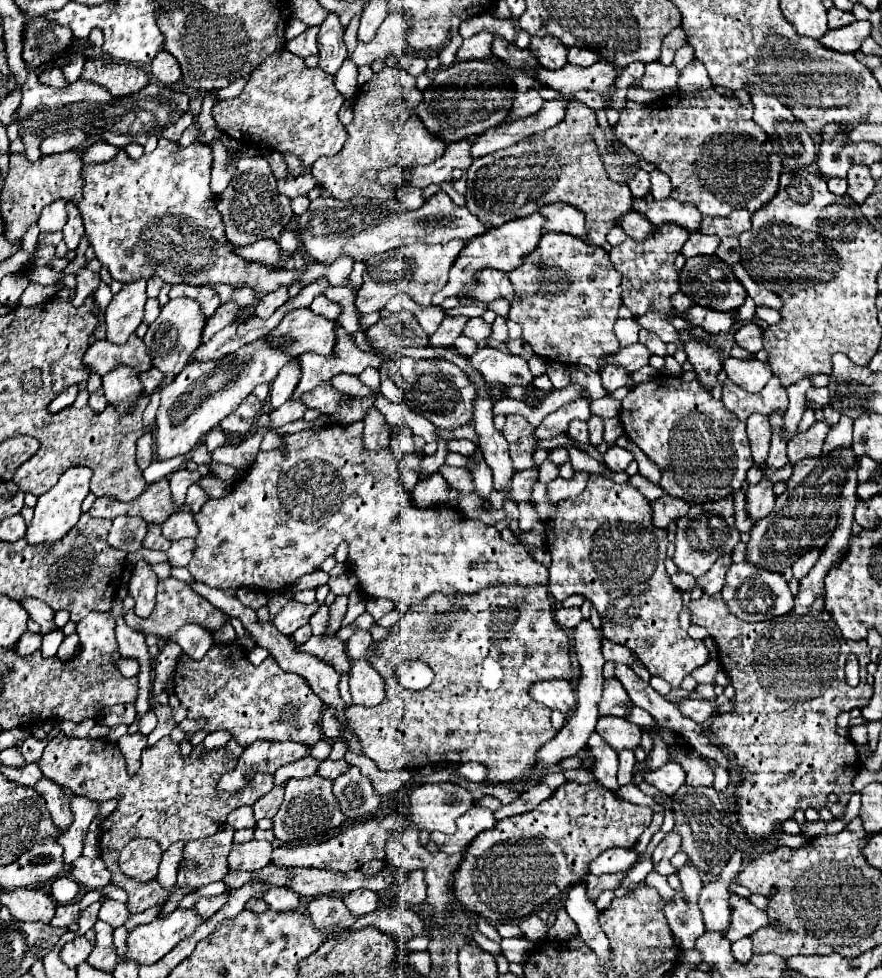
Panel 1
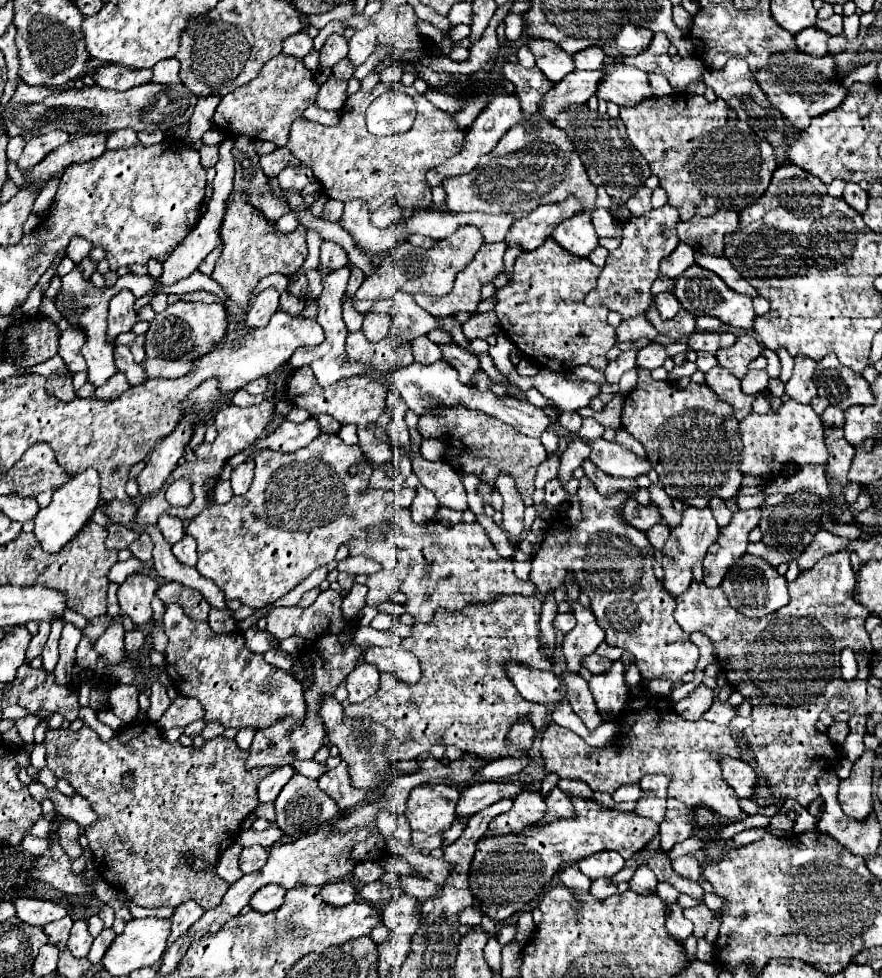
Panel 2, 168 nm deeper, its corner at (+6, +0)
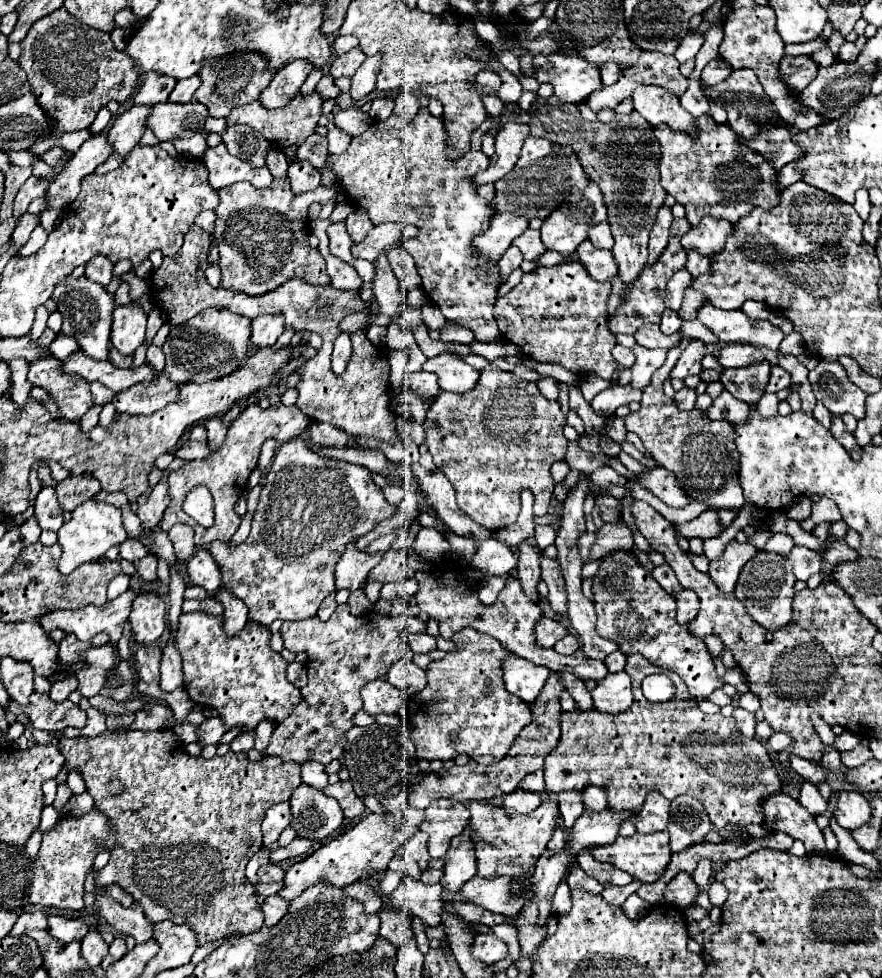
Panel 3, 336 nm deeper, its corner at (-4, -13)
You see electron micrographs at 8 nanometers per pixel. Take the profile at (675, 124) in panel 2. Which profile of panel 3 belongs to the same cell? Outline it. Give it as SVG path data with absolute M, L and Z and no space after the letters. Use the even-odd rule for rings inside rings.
M700 116L696 128L696 138L686 132L676 132L666 124L654 128L654 136L660 142L660 184L686 208L686 218L692 226L704 216L724 218L736 224L754 208L770 210L778 206L778 172L768 158L748 148L728 124L718 124L708 116Z

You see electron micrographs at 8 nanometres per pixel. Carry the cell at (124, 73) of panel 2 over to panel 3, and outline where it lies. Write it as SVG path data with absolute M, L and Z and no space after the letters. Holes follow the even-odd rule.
M148 72L142 76L142 82L136 86L132 104L166 102L174 84L176 84L176 80L170 80L168 76L154 76L154 72Z

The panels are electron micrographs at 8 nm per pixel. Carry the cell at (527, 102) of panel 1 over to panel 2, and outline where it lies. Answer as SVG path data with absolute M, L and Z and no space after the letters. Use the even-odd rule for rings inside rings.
M508 93L496 95L496 97L488 103L488 107L476 117L476 121L472 123L472 127L468 129L464 151L458 153L458 155L454 155L452 159L444 161L442 165L430 169L428 175L426 175L426 177L428 177L428 183L434 187L434 185L444 183L444 179L448 179L448 177L458 177L458 175L466 175L466 173L474 171L476 165L478 165L478 161L480 161L480 157L482 157L482 155L488 155L488 153L498 145L498 141L502 139L502 135L504 135L512 125L516 125L516 123L520 123L520 121L522 121L522 109L520 109L520 101L516 99L516 95L508 95Z

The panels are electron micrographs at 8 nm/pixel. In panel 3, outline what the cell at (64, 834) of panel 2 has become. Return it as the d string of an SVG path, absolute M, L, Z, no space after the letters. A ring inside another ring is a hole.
M92 866L88 870L90 876L94 876L94 896L96 896L96 908L98 908L98 914L120 934L124 936L132 936L138 944L146 942L152 938L152 928L154 924L150 924L146 918L144 918L144 912L142 908L124 908L120 902L116 902L114 898L110 898L110 894L106 892L104 886L98 886L96 884L96 878L98 878L98 870Z

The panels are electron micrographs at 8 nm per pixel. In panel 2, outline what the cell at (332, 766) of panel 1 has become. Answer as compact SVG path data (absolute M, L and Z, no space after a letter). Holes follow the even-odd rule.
M314 759L300 761L300 763L292 763L292 769L294 769L296 773L304 775L304 777L310 777L310 779L318 779L318 777L326 771L324 763L318 763L318 761L314 761Z

